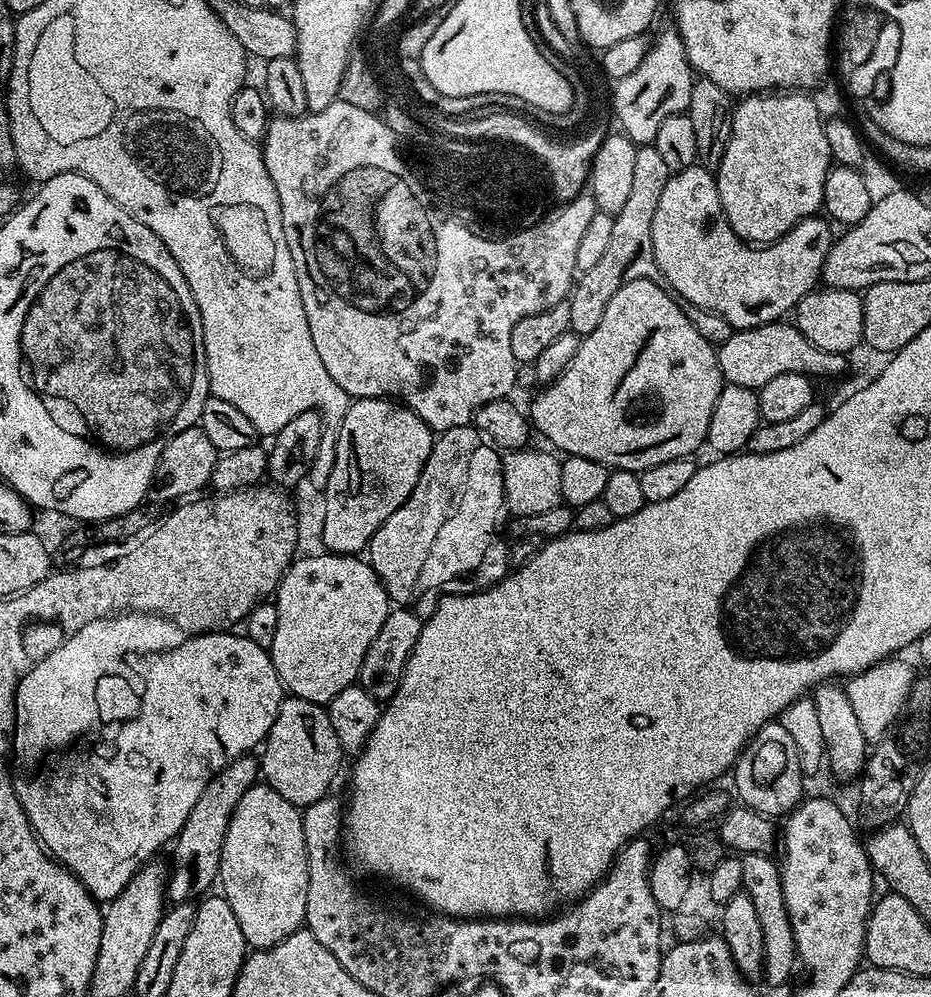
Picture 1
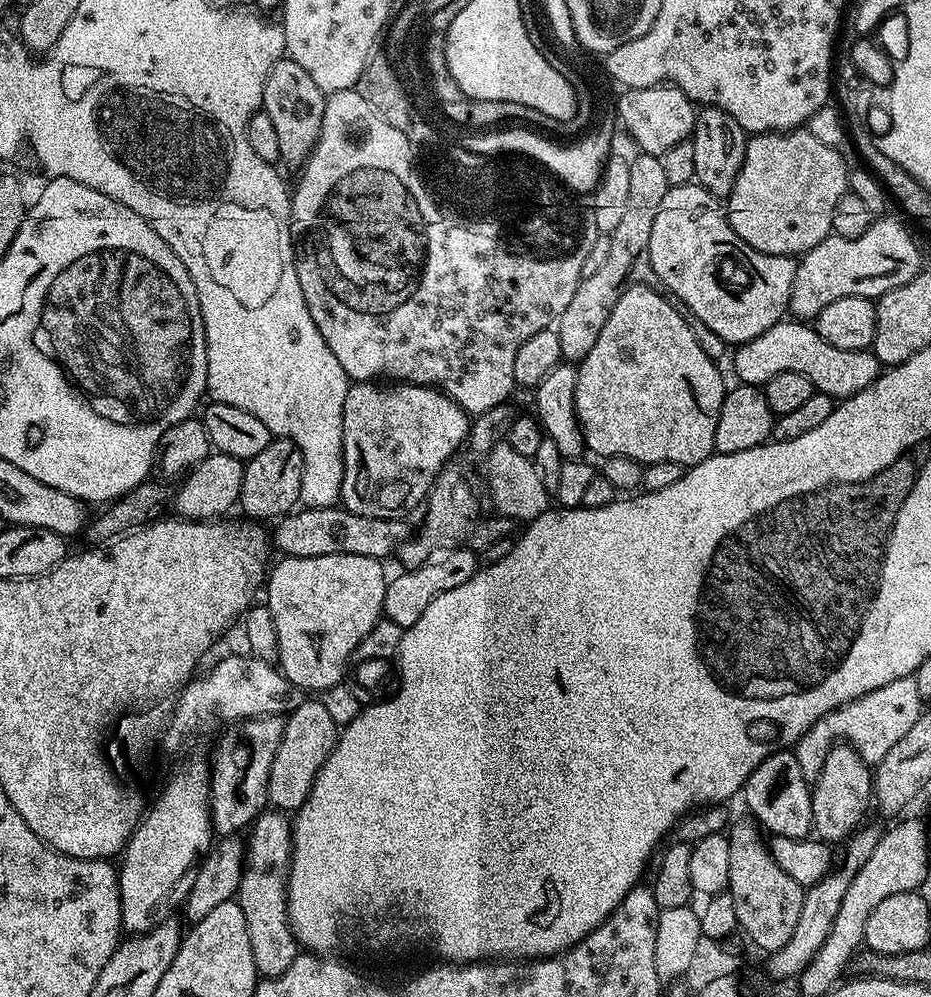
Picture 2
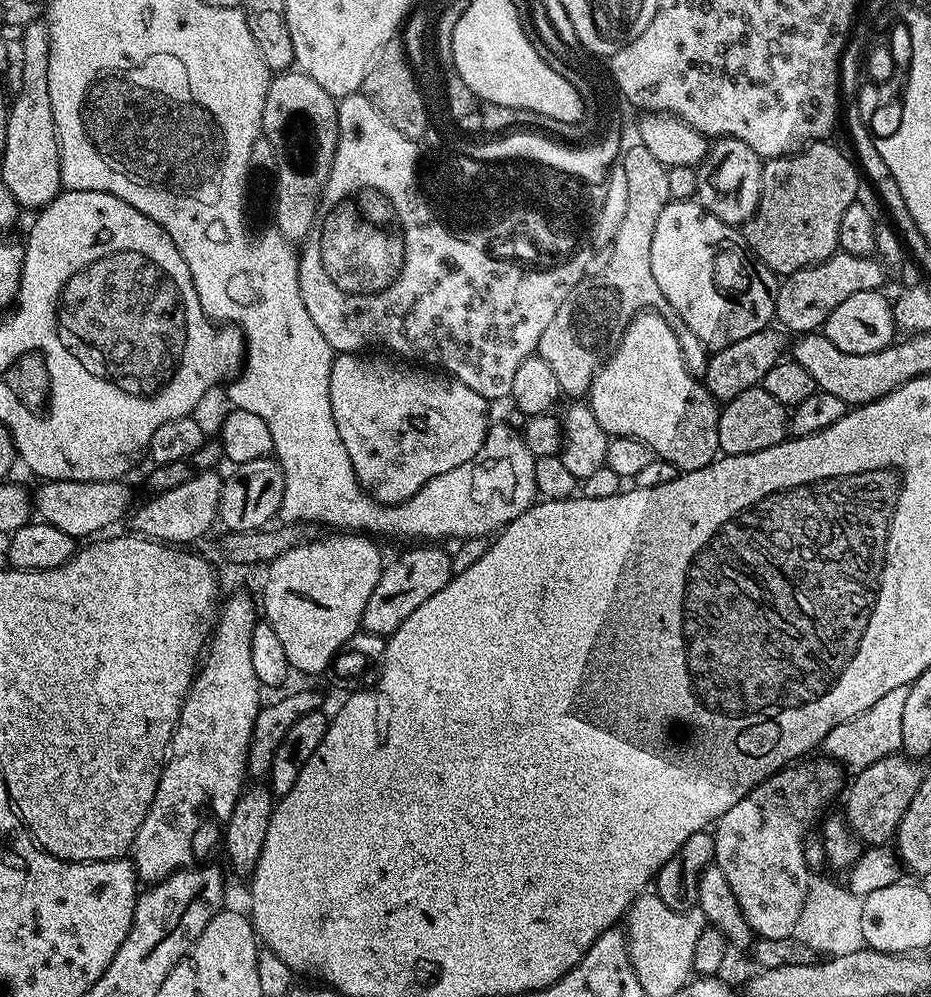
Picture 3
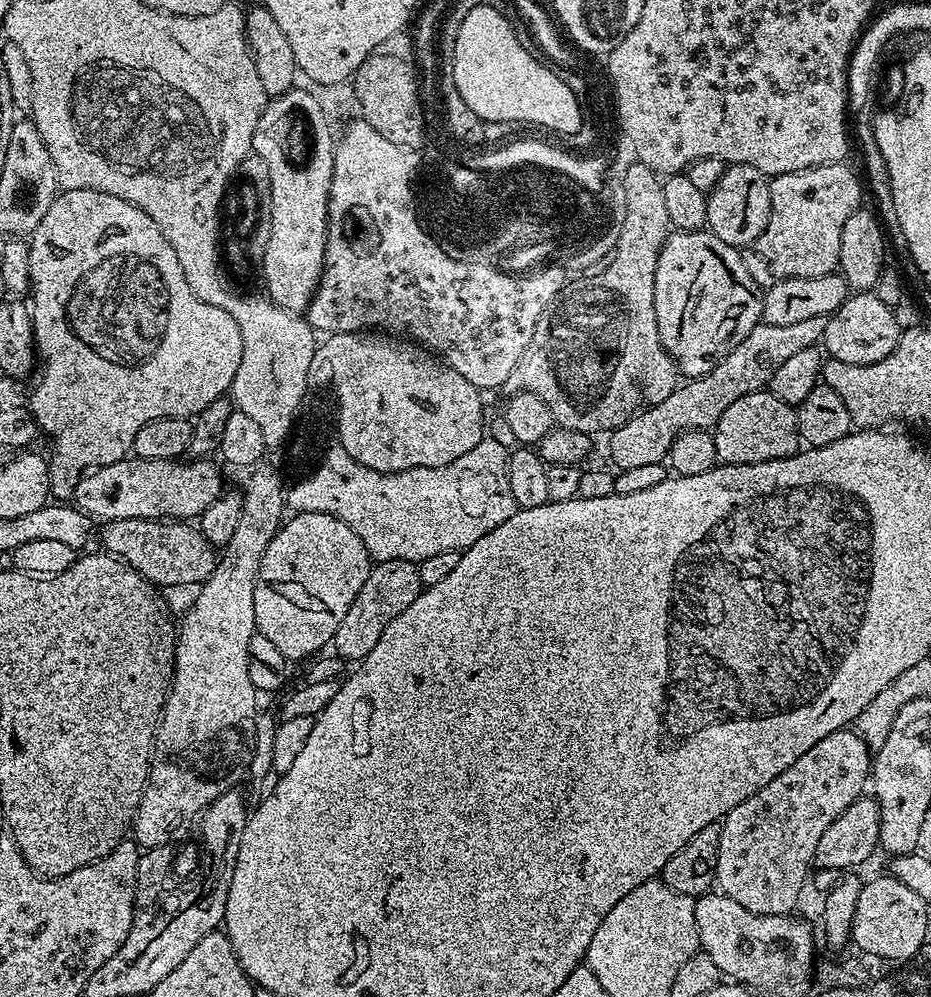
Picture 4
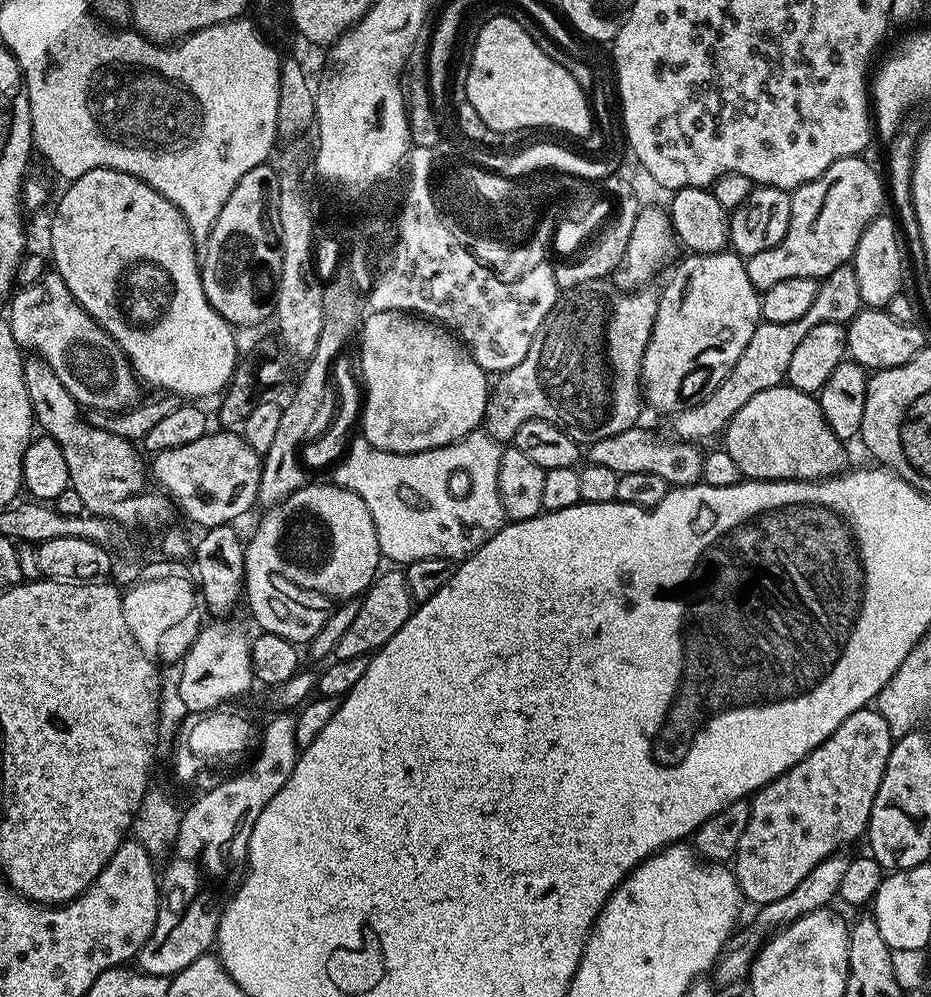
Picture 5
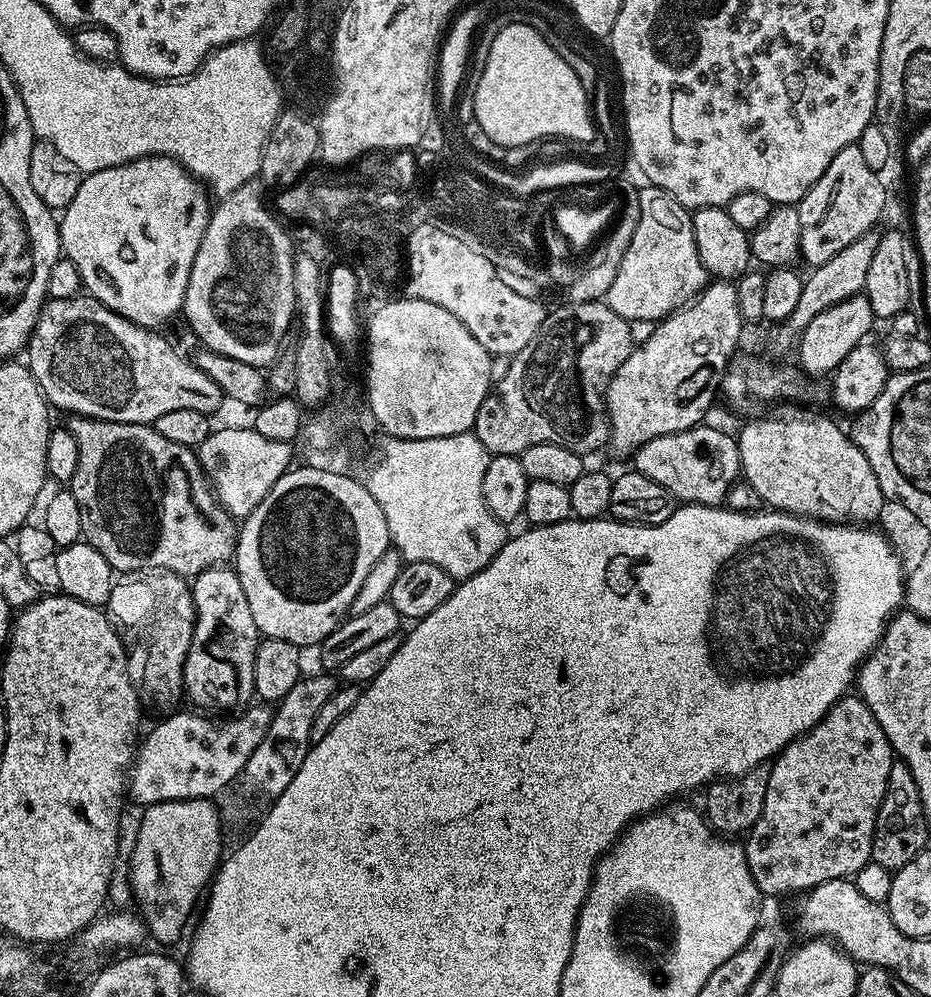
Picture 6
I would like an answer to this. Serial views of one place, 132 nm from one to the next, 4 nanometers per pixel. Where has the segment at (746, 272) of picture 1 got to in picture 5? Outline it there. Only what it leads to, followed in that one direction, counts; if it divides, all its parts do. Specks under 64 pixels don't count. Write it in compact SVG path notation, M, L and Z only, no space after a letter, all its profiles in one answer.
M731 250L714 254L688 254L685 260L672 272L664 292L659 293L658 314L654 318L654 326L650 334L650 342L646 346L646 354L642 358L640 375L642 392L660 412L675 414L702 402L734 370L742 350L750 342L754 330L760 323L761 293L750 282L750 274L746 274L746 263Z

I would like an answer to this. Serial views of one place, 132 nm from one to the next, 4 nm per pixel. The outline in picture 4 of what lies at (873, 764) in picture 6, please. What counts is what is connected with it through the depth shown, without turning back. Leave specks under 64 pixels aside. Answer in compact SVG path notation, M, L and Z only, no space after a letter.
M841 730L822 738L818 746L810 746L810 750L806 750L794 766L782 770L774 782L766 782L766 786L746 798L746 802L738 802L722 821L723 842L716 871L719 891L754 914L793 915L797 911L800 892L806 888L806 881L813 871L822 834L826 834L830 824L854 801L865 795L864 787L867 784L869 787L873 763L874 752L868 740L859 731Z

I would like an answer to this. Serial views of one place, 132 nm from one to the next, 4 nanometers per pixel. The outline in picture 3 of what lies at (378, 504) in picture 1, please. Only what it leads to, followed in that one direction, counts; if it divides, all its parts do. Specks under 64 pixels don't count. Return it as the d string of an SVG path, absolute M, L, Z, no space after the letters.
M341 352L333 359L330 410L334 414L338 434L342 434L342 442L350 454L360 487L377 504L401 504L418 494L430 478L446 474L446 470L454 470L454 466L462 466L462 462L470 462L470 458L482 450L482 442L488 437L490 427L490 402L478 394L478 390L470 390L470 386L447 374L424 366L413 366L384 354L368 355L372 354Z

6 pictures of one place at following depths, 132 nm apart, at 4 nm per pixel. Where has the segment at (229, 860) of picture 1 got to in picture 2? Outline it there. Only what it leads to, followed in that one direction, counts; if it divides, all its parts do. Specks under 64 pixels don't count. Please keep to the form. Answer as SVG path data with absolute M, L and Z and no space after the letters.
M264 810L252 821L246 832L246 855L244 857L244 873L238 893L238 903L242 906L242 914L246 914L246 934L250 934L250 950L254 950L254 966L261 977L277 976L286 974L298 954L298 941L292 933L292 923L288 921L288 901L286 899L286 885L288 883L288 865L292 858L292 826L289 817L279 810Z

